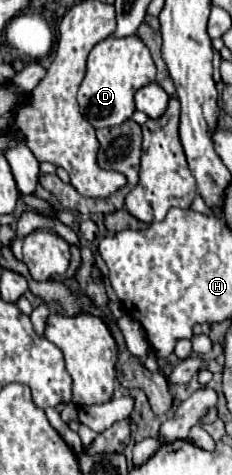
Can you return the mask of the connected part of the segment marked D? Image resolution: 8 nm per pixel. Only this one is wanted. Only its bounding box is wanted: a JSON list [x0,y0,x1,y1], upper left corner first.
[77,35,155,129]

